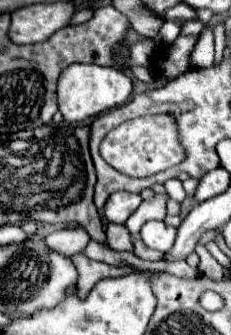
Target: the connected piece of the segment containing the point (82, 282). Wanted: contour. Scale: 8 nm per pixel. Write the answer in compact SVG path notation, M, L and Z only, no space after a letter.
M75 254L71 260L79 272L79 280L77 280L77 296L79 298L85 298L85 294L89 294L89 290L93 290L93 286L101 278L119 278L119 276L125 276L131 272L141 272L141 270L131 268L131 266L115 268L115 266L105 264L105 262L95 262L95 260L85 258L83 254Z

